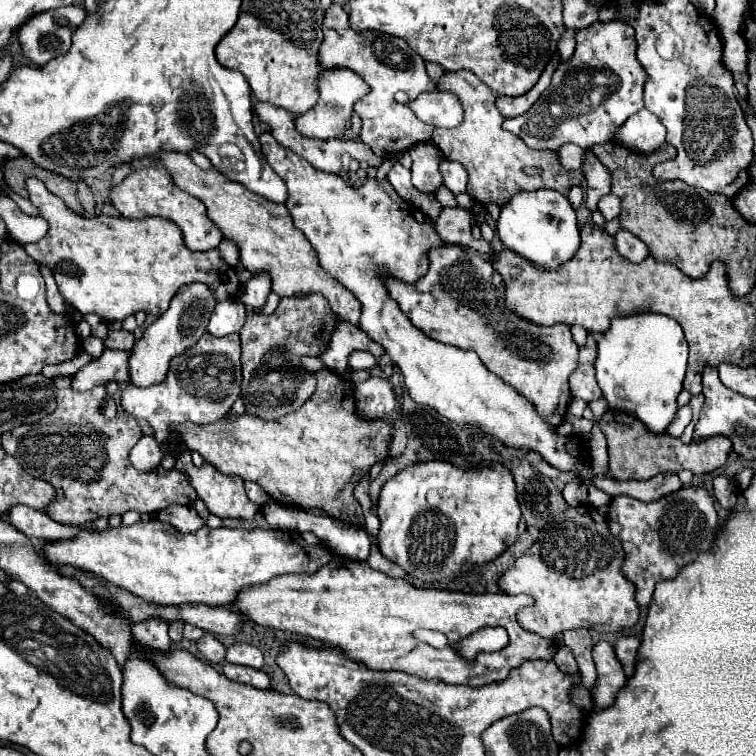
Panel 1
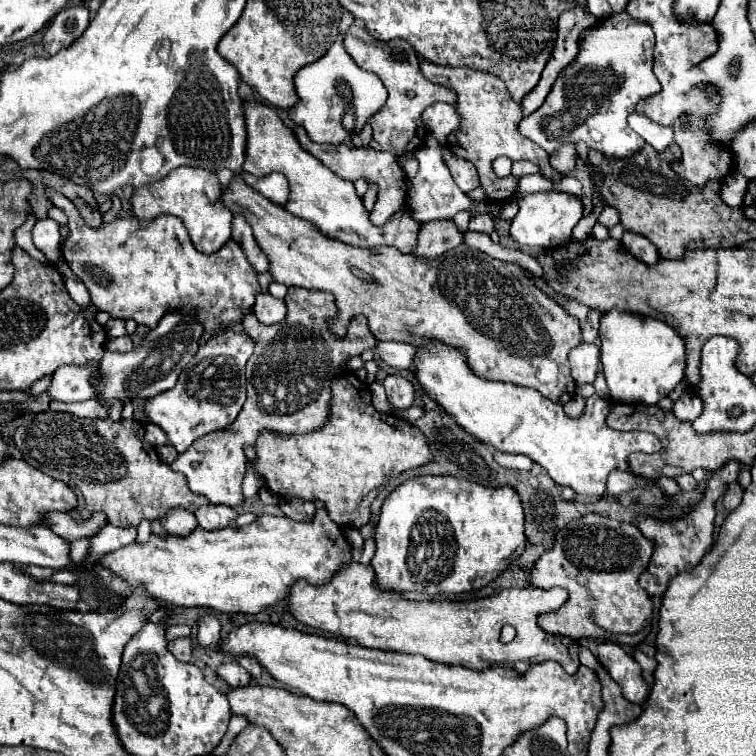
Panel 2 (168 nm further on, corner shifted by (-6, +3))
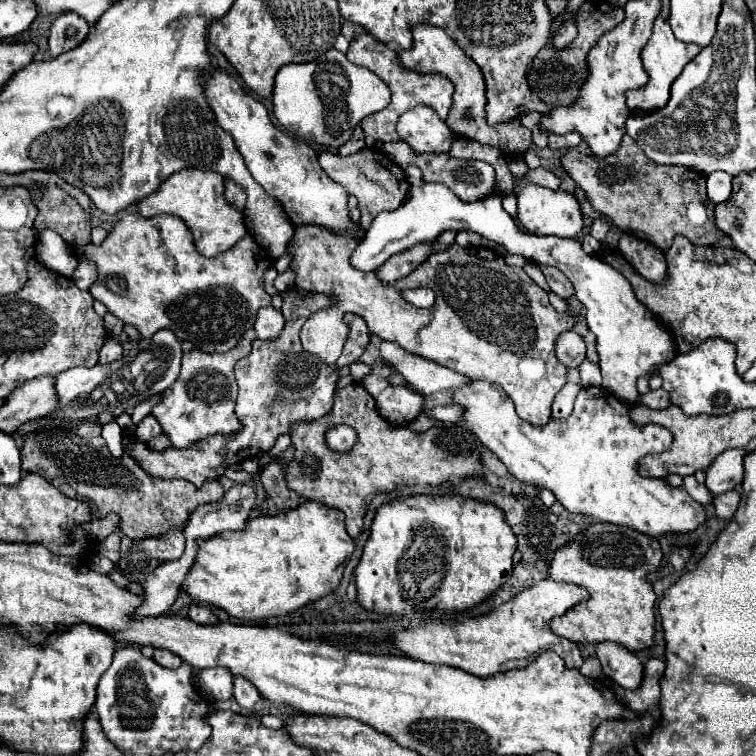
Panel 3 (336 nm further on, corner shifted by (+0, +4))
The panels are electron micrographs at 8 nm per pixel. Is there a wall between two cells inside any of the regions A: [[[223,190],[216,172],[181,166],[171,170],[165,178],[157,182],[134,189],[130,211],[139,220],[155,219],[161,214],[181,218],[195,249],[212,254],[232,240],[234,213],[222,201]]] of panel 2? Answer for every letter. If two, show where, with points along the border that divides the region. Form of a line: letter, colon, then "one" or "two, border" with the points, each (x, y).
A: one

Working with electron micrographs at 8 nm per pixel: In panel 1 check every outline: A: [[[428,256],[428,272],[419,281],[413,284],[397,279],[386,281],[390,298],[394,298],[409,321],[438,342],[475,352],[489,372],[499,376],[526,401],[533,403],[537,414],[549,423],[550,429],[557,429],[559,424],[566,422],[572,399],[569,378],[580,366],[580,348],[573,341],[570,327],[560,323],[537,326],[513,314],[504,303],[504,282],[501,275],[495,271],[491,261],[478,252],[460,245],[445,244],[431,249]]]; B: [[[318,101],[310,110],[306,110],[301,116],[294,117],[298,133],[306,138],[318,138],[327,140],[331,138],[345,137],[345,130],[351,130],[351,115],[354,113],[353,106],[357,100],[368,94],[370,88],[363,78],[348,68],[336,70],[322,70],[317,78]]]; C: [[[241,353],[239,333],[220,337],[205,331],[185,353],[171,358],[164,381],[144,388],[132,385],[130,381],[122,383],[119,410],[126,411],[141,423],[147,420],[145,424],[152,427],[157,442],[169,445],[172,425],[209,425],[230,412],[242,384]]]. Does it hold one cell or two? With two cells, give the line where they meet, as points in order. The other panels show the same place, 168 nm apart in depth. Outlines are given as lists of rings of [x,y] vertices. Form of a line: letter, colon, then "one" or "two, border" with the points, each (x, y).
A: one
B: one
C: one

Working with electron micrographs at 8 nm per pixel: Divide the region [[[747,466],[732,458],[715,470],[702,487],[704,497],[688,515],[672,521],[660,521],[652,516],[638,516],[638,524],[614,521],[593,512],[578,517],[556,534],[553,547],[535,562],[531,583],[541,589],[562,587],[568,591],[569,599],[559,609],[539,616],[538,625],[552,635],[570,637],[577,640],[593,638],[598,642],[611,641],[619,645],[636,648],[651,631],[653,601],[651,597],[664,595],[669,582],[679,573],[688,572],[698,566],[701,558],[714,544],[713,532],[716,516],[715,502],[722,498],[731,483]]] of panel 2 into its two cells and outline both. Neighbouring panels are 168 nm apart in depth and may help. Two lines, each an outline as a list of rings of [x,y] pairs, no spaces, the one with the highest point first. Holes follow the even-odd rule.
[[[732,458],[715,470],[710,475],[706,484],[702,487],[704,497],[690,511],[688,515],[672,521],[660,521],[652,516],[638,516],[638,527],[646,539],[654,541],[654,549],[649,566],[639,579],[639,585],[645,589],[649,596],[664,595],[669,582],[679,573],[688,572],[698,566],[701,558],[711,550],[714,544],[713,532],[716,516],[715,502],[722,498],[731,483],[737,482],[737,478],[747,466],[738,459]]]
[[[593,512],[578,517],[556,534],[553,547],[535,562],[531,583],[541,589],[562,587],[568,591],[569,599],[559,609],[539,616],[538,625],[552,635],[570,637],[577,640],[593,638],[598,642],[611,641],[619,645],[636,648],[651,631],[653,601],[645,589],[639,585],[641,574],[649,566],[654,549],[654,541],[646,539],[638,524],[614,521]]]

